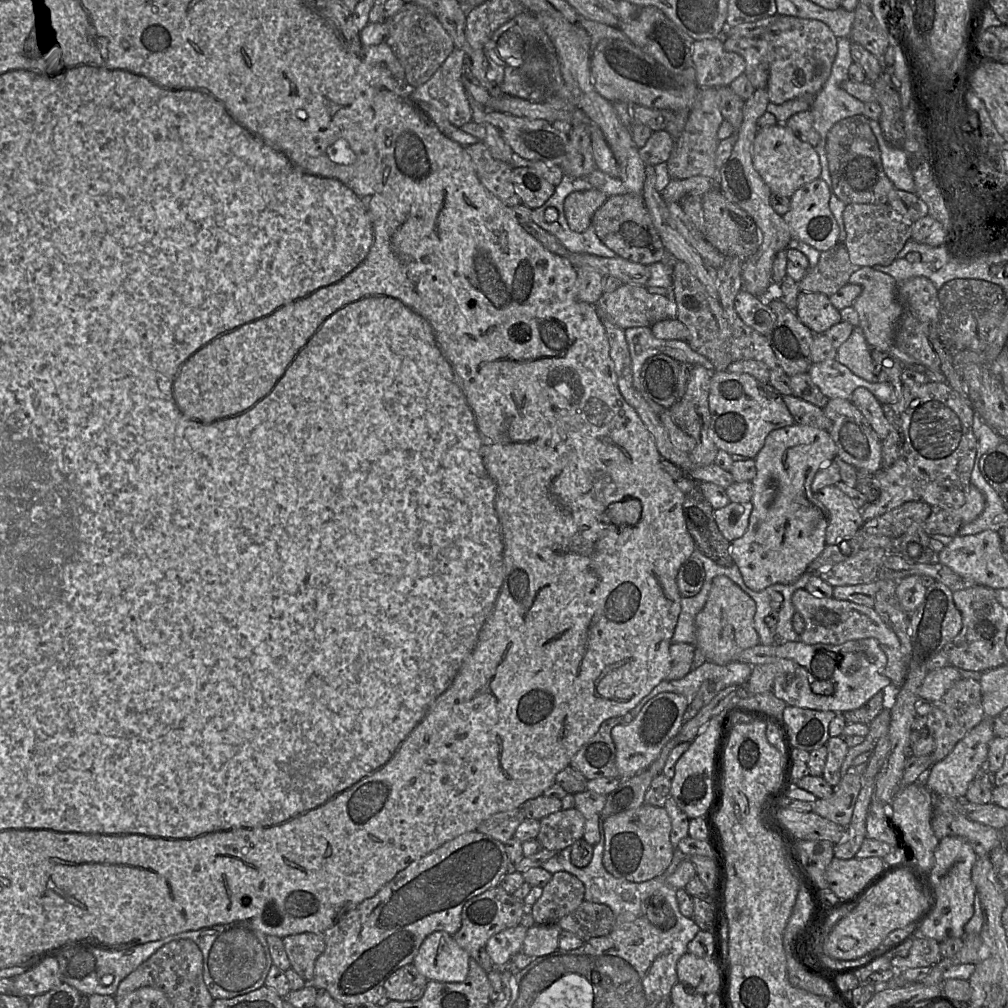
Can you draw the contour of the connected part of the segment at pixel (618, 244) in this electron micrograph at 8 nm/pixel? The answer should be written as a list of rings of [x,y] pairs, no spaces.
[[[632,193],[609,196],[596,210],[591,225],[598,238],[618,256],[631,262],[650,265],[665,258],[665,249],[642,195]]]

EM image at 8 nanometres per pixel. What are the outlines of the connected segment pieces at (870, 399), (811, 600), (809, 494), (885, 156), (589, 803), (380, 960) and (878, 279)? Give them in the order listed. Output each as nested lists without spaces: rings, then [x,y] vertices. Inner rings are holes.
[[[866,388],[854,390],[850,401],[862,413],[873,430],[883,440],[890,433],[890,423],[886,418],[883,405]]]
[[[799,589],[792,595],[792,603],[805,623],[804,632],[800,640],[809,645],[826,644],[839,645],[851,640],[875,638],[887,657],[885,675],[896,687],[903,685],[907,664],[900,640],[894,631],[882,620],[874,607],[856,604],[847,600],[831,598],[817,598],[806,589]]]
[[[794,423],[771,431],[764,446],[754,458],[756,476],[752,480],[753,504],[749,525],[744,535],[731,542],[731,556],[744,583],[753,591],[762,591],[774,584],[792,584],[822,553],[826,542],[829,512],[811,489],[817,471],[837,457],[837,447],[827,430]]]
[[[869,120],[869,124],[877,138],[886,175],[896,189],[915,193],[915,183],[904,149],[893,148],[886,143],[878,120]]]
[[[589,790],[576,793],[573,796],[575,798],[575,808],[585,818],[583,839],[594,846],[600,839],[599,819],[606,802],[606,796]]]
[[[475,830],[447,841],[399,871],[374,896],[346,912],[334,926],[323,932],[326,948],[317,958],[314,976],[307,984],[317,989],[325,989],[345,1006],[363,1003],[382,1005],[386,1000],[386,979],[399,968],[413,962],[420,945],[431,933],[444,931],[453,936],[461,927],[461,913],[465,903],[500,885],[500,881],[510,870],[512,864],[505,844],[486,834]]]
[[[868,266],[860,267],[855,271],[848,283],[861,287],[861,293],[852,307],[858,313],[859,326],[864,332],[867,343],[871,348],[889,352],[894,346],[897,324],[902,315],[902,306],[897,293],[898,283],[890,275]]]

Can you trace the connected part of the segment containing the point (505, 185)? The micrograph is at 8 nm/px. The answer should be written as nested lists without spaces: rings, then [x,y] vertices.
[[[483,141],[465,147],[481,184],[509,207],[522,203],[512,182],[510,163],[493,158]]]

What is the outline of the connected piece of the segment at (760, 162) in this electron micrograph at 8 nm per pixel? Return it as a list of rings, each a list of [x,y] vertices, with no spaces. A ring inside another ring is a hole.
[[[785,123],[765,127],[756,134],[752,162],[772,193],[790,198],[802,185],[820,178],[821,165],[815,148],[799,139]]]

